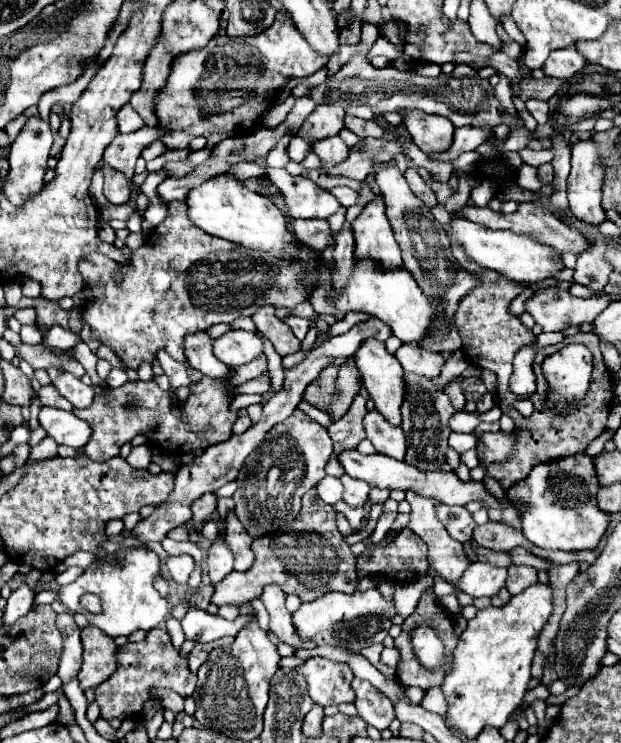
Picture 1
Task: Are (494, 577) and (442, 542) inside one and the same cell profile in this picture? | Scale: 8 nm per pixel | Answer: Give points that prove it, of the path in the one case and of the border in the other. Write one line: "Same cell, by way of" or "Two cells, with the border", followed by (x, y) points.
Two cells, with the border (472, 562), (467, 570), (465, 570), (458, 587), (475, 599)

